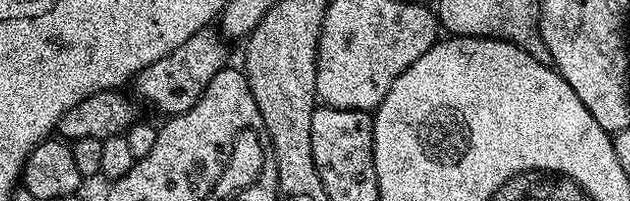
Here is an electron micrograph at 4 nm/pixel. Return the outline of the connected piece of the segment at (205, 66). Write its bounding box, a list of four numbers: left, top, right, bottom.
[133,27,228,116]

